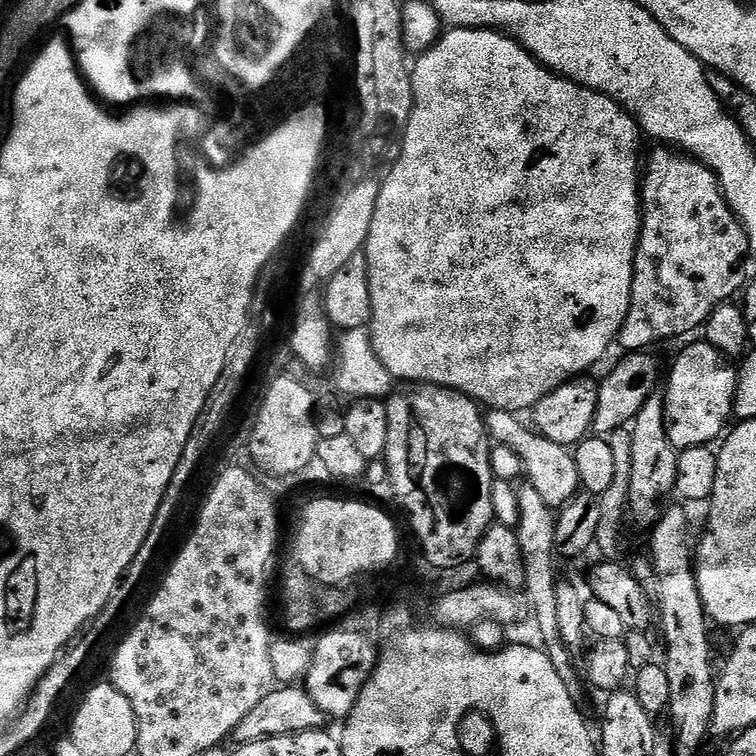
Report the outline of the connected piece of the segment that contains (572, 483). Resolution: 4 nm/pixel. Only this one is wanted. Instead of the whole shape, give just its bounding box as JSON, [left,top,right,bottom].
[486,408,582,510]

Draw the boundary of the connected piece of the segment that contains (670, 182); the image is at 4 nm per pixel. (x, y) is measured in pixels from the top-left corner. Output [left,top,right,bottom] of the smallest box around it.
[618,146,750,353]

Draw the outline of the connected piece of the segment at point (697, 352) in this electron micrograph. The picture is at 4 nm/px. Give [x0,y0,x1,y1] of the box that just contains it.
[663,343,737,450]

